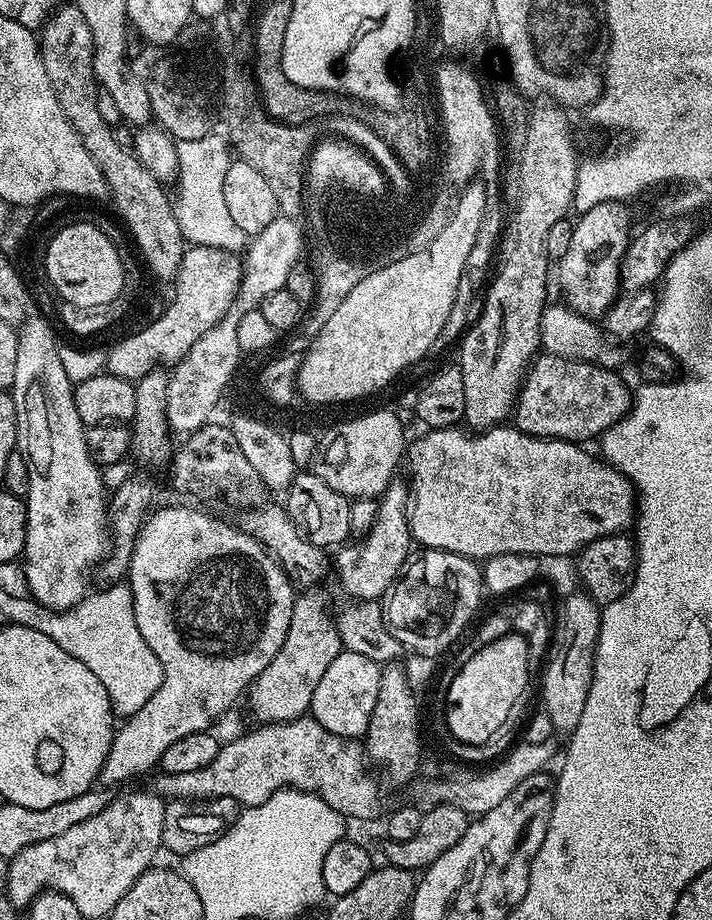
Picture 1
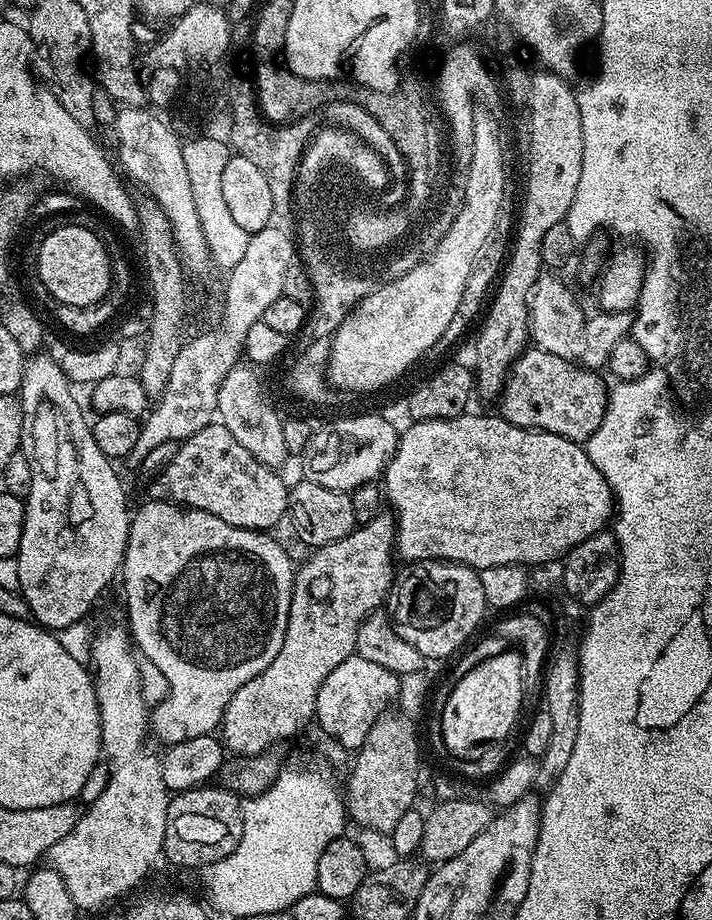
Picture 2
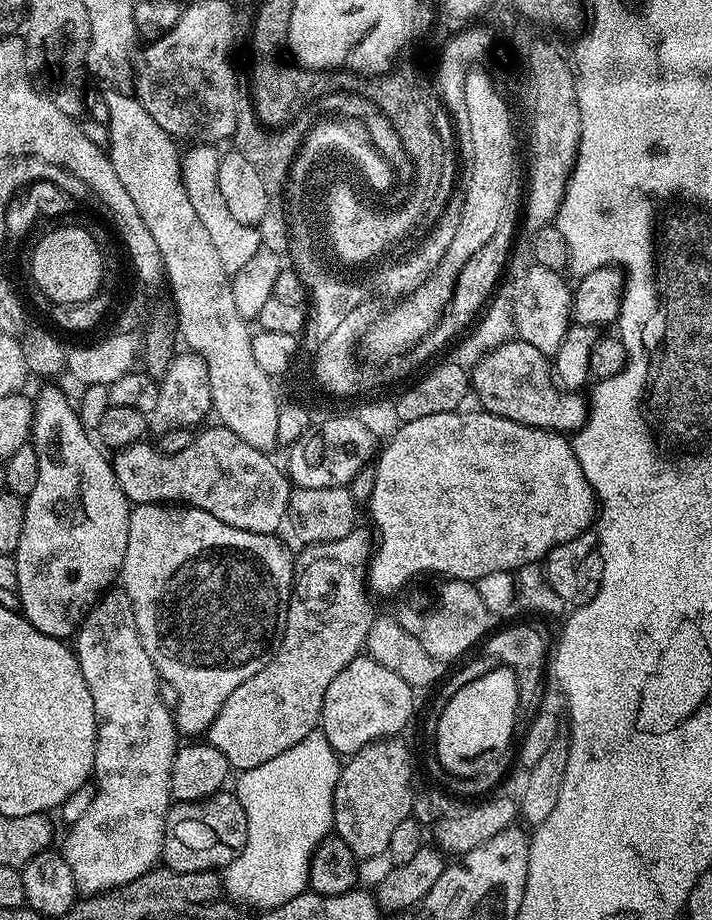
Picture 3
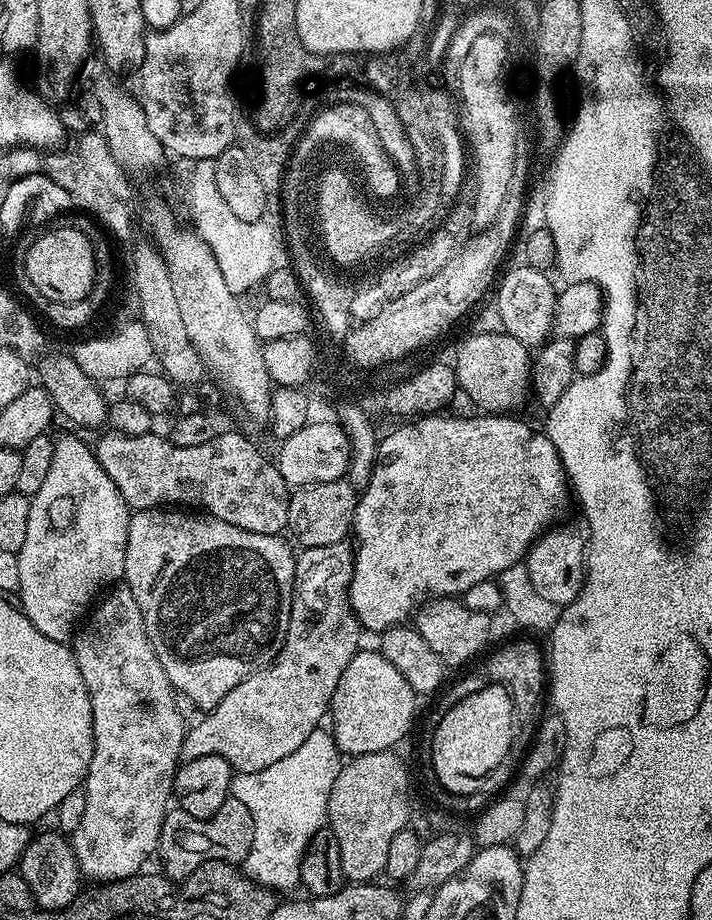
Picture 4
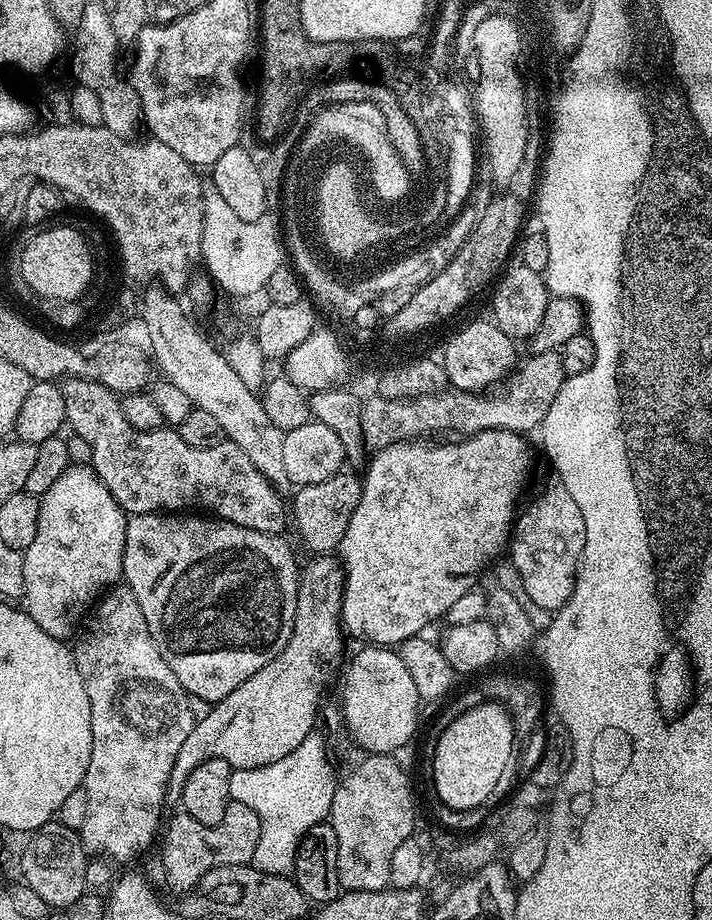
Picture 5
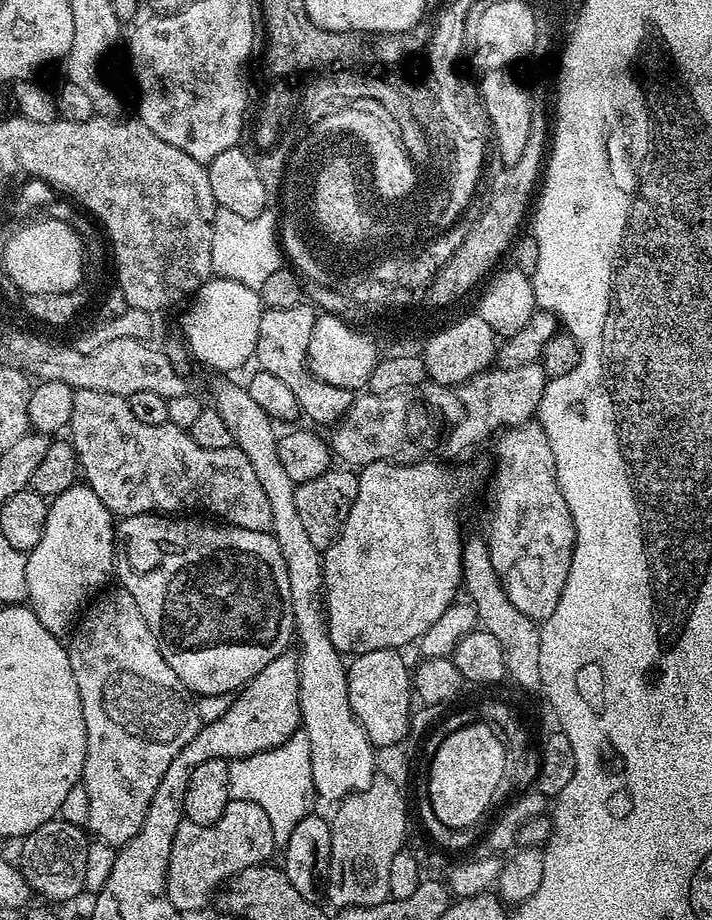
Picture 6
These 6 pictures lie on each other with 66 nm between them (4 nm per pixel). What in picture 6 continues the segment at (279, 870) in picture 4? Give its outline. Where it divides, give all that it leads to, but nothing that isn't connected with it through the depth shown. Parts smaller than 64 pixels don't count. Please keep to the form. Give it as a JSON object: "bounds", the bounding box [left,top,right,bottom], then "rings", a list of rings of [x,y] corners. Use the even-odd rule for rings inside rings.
{"bounds":[228,740,314,846],"rings":[[[287,740],[285,744],[280,744],[265,752],[233,759],[228,765],[231,799],[249,800],[262,806],[262,810],[266,810],[266,814],[270,818],[270,830],[274,830],[274,838],[277,845],[280,846],[290,838],[294,826],[298,826],[298,822],[302,822],[302,818],[313,811],[314,793],[308,788],[308,783],[312,781],[312,766],[304,766],[306,754],[310,754],[310,744],[291,744]]]}

